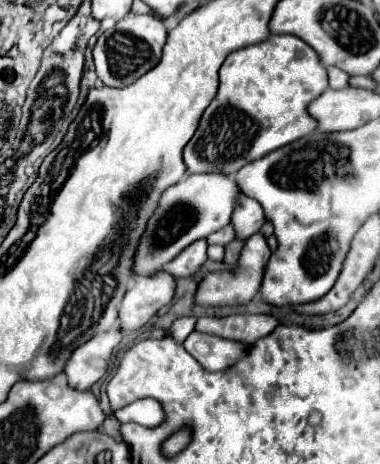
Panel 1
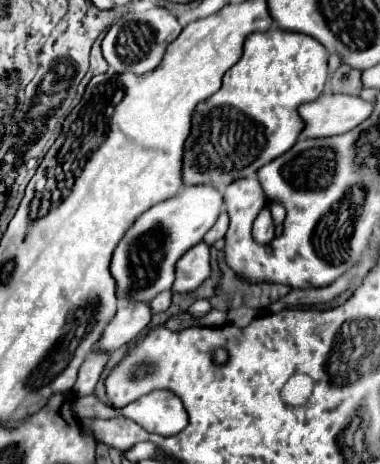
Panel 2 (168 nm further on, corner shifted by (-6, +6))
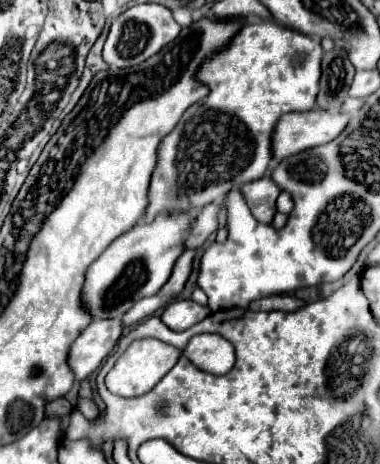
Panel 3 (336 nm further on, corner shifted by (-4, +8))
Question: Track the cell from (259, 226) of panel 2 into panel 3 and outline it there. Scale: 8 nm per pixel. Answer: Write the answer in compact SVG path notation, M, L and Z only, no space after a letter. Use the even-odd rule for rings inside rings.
M264 176L262 180L250 182L242 186L242 192L246 196L246 202L252 210L252 216L262 224L272 224L272 218L276 214L276 198L280 194L280 188Z

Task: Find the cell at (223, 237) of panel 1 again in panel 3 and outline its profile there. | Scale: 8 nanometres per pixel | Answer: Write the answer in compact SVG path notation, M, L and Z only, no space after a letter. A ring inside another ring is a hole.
M212 202L198 212L194 228L190 230L190 240L186 240L186 248L200 248L206 238L218 230L218 210L218 202Z

